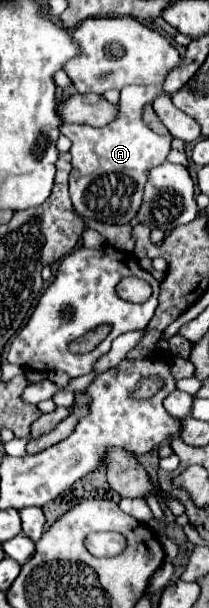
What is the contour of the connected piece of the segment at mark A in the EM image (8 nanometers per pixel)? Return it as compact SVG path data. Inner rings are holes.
M126 86L120 91L119 116L111 124L103 128L87 124L61 126L61 134L73 142L73 170L69 176L73 208L85 220L93 218L105 224L129 224L129 220L137 216L149 170L163 164L171 150L171 136L155 134L141 120L143 104L153 102L161 92L159 86Z

